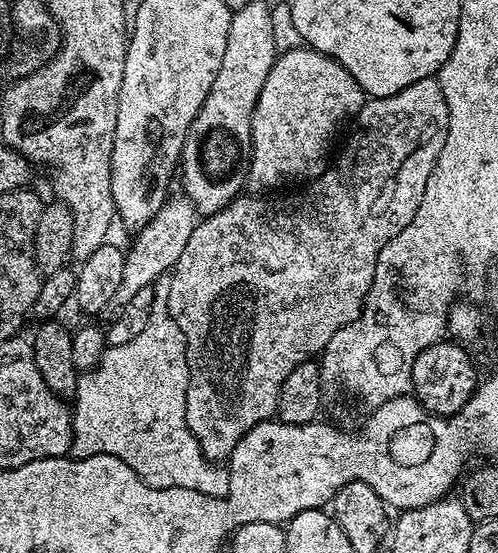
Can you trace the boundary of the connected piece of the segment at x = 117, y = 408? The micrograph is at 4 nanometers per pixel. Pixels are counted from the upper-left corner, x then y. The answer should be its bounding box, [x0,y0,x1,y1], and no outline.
[70,290,231,497]

